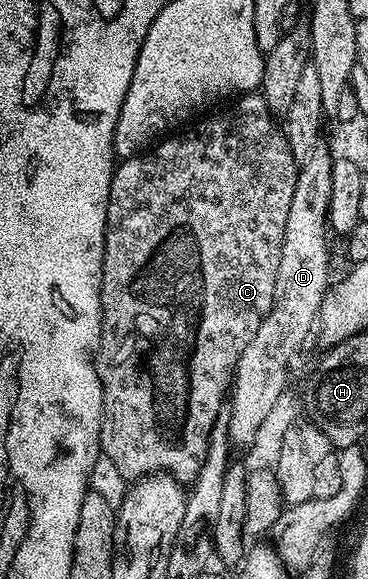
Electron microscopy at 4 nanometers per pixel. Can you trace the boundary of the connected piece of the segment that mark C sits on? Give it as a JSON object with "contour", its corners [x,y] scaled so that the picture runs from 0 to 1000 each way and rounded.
{"contour":[[[666,161],[633,178],[641,180],[622,192],[538,214],[503,233],[470,231],[438,238],[410,257],[334,276],[304,297],[272,494],[272,598],[258,623],[283,680],[272,775],[288,789],[299,789],[299,796],[310,796],[321,817],[332,817],[332,824],[351,831],[386,827],[397,820],[454,817],[495,838],[533,832],[549,800],[560,796],[565,750],[582,741],[590,720],[611,708],[647,617],[658,617],[658,603],[668,603],[690,575],[701,575],[701,561],[712,561],[745,520],[761,425],[777,402],[777,375],[788,375],[788,347],[799,347],[810,283],[799,264],[788,264],[788,250],[764,214],[745,204],[707,161]]]}

